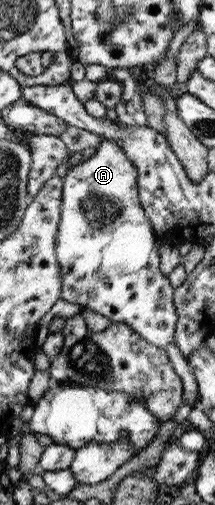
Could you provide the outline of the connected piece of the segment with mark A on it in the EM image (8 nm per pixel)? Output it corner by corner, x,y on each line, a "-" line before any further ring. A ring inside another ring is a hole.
101,137
99,146
91,151
91,154
87,156
85,161
79,164
71,166
67,169
65,177
62,179
61,187
61,215
59,215
59,223
57,223
57,237
55,237
55,261
56,267
58,267
59,274
61,274
61,300
70,303
79,303
83,309
93,310
97,314
101,314
105,318
109,319
111,323
122,323
133,332
137,332
143,340
151,343
153,346
159,348
166,348
167,344
175,344
173,340
173,333
175,333
175,323
177,322
176,310
172,301
172,288
167,280
167,276
161,274
159,271
158,260
158,242
154,236
153,228
141,203
138,199
137,182
137,169
133,166
133,163
127,157
125,157
125,151
115,145
115,141
107,139
107,137

